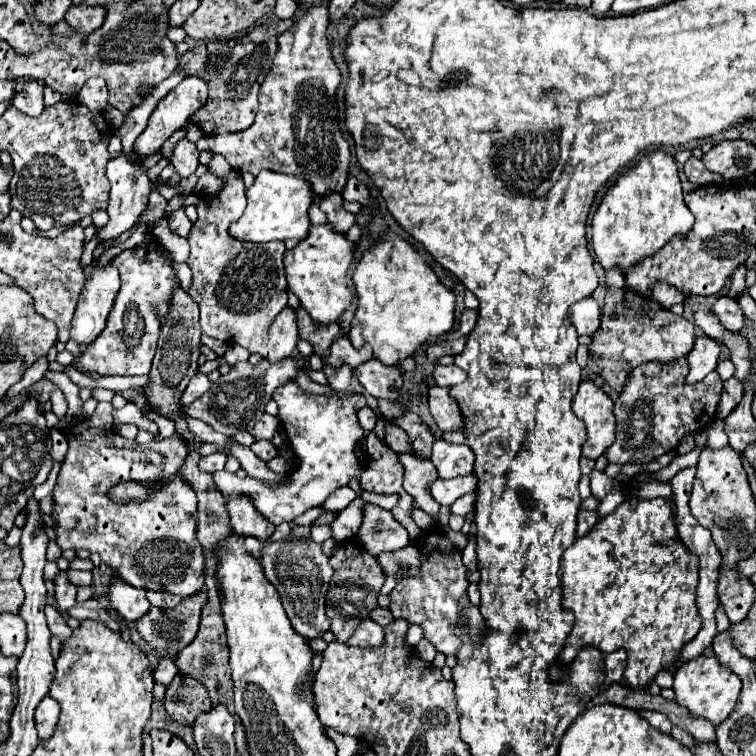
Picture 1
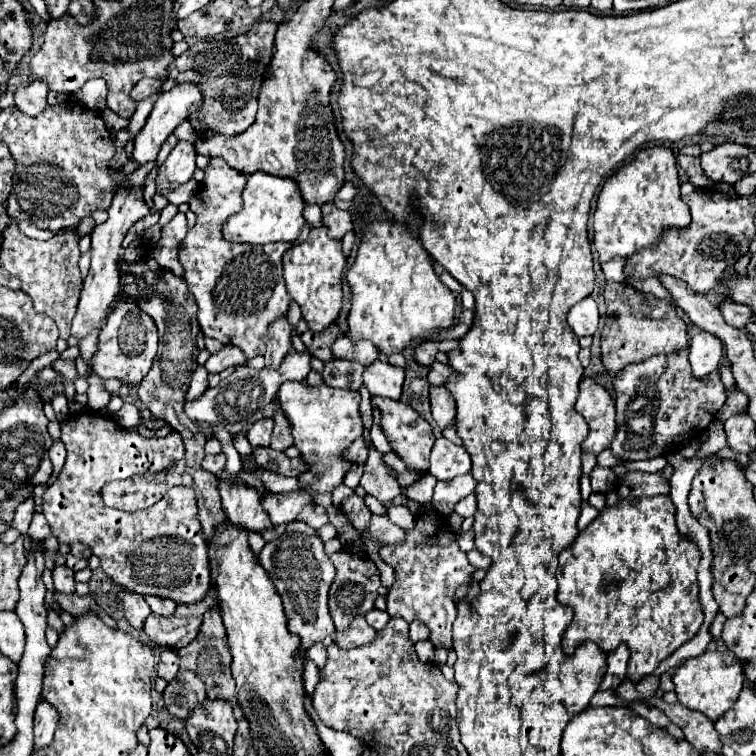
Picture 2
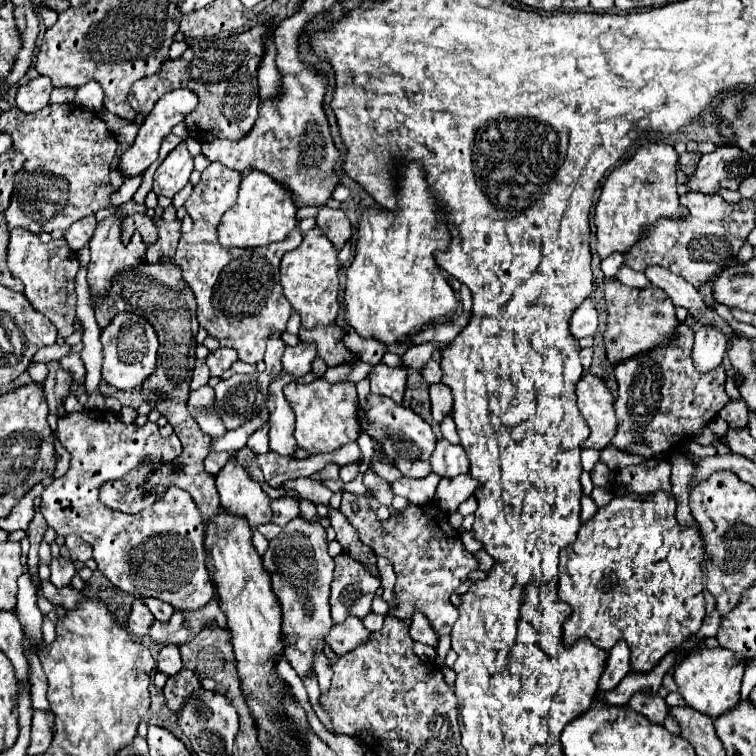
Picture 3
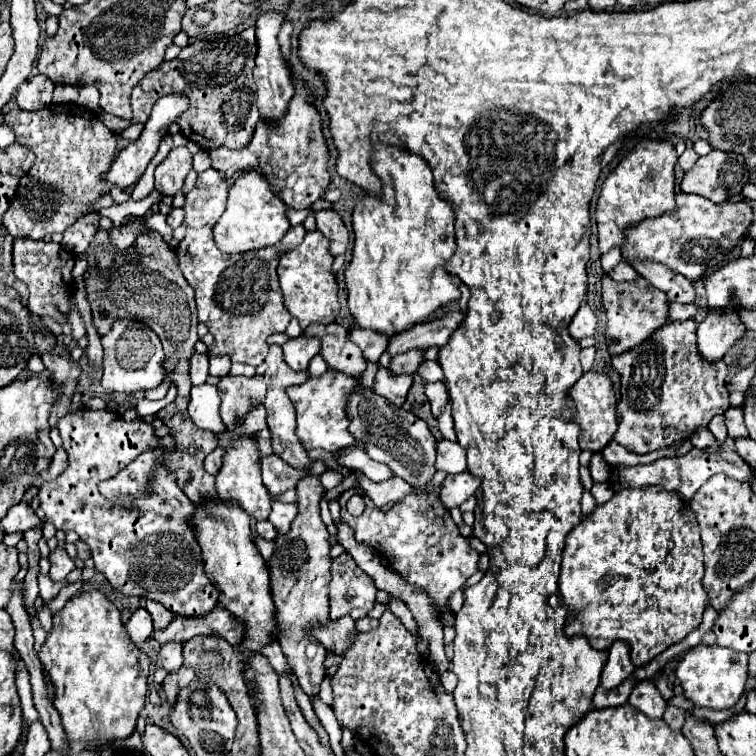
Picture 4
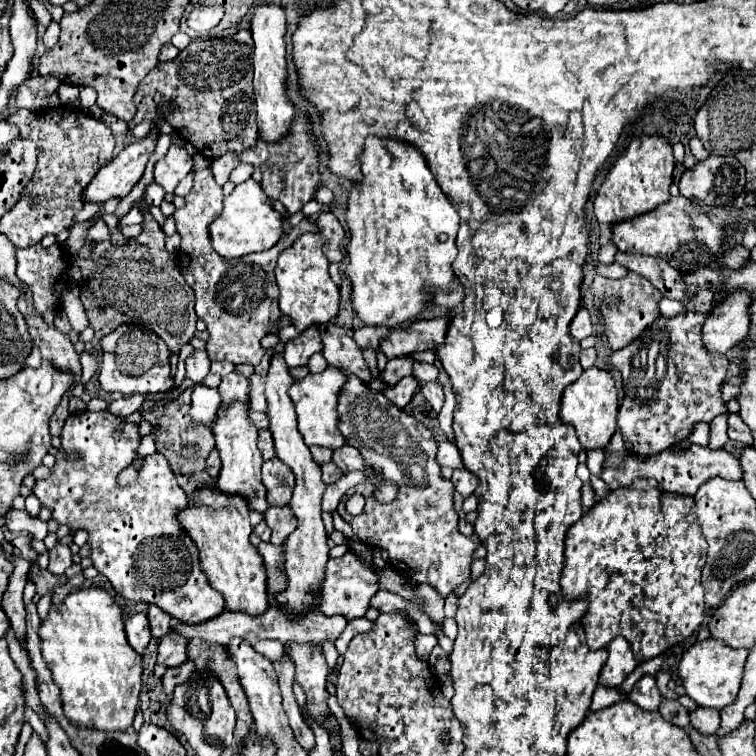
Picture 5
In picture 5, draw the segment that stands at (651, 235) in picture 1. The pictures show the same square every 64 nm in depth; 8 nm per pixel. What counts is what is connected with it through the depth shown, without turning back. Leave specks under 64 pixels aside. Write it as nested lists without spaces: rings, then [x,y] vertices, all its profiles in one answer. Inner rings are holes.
[[[634,136],[626,150],[618,156],[608,176],[604,178],[596,198],[594,198],[594,214],[600,224],[600,244],[612,242],[612,226],[620,220],[628,220],[640,216],[644,212],[654,210],[656,206],[670,200],[670,184],[674,172],[674,154],[672,146],[662,136]]]

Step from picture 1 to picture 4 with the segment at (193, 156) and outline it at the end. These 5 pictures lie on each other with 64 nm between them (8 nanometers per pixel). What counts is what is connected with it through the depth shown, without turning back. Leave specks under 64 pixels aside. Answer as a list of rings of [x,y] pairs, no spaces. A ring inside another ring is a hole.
[[[172,148],[162,164],[156,168],[156,188],[164,196],[174,196],[180,192],[184,178],[192,170],[192,154],[188,148]]]

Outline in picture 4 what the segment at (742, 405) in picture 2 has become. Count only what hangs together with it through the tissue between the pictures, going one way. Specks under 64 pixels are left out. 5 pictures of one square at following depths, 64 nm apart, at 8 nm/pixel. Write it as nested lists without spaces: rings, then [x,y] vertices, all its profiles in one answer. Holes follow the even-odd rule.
[[[728,408],[726,416],[726,428],[728,428],[728,436],[730,438],[748,438],[748,430],[744,424],[744,412],[742,408]]]

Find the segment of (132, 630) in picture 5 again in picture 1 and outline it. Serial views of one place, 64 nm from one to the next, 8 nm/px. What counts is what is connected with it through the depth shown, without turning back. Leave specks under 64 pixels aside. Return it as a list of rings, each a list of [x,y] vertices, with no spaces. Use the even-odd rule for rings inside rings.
[[[114,578],[114,584],[110,586],[110,604],[128,622],[140,620],[140,616],[144,616],[150,610],[146,592],[134,588],[134,586],[128,586],[126,582],[122,582],[118,578]]]

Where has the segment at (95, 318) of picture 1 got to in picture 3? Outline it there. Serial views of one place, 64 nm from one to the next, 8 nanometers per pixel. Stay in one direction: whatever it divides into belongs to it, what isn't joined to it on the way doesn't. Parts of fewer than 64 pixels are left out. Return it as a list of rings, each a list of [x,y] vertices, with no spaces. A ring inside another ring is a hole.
[[[116,216],[100,220],[98,228],[96,228],[96,232],[94,232],[92,240],[90,240],[92,260],[90,260],[90,266],[88,266],[88,284],[90,284],[92,298],[108,292],[108,288],[112,284],[112,278],[114,278],[114,274],[118,270],[134,268],[134,266],[146,262],[147,245],[143,242],[140,233],[136,231],[129,244],[124,246],[120,242],[120,224],[122,224],[122,218],[116,218]]]

